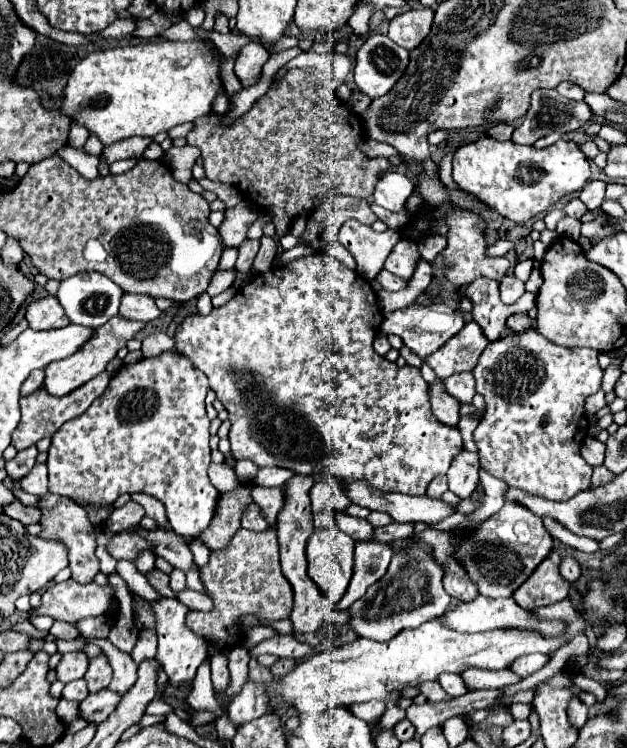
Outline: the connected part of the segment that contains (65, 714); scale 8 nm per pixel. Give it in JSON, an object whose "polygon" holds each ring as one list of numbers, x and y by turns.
{"polygon":[[59,699,59,703,57,703,57,707,55,707,55,713,57,713,57,717,63,721,63,723,69,723,69,721,73,721,75,717,77,717,77,705,79,703,75,703,75,701,67,701,67,699]]}

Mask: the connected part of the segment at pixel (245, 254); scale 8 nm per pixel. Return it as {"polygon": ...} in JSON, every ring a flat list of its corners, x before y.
{"polygon":[[249,239,243,241,239,247,239,259,237,259,235,269,243,273,251,273,251,265,253,265,257,251,259,251,259,241,249,241]]}

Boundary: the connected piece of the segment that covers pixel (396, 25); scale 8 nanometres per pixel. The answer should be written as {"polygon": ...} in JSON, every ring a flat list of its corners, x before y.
{"polygon":[[413,9,403,15,397,15,389,23,389,39,407,51,415,49,429,33,433,23,433,9]]}

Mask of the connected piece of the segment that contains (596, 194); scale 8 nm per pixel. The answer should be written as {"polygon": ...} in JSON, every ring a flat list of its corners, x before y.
{"polygon":[[589,181,589,185,585,185,585,189,581,189,579,193,579,199,587,207,587,211,597,211,599,205,603,203,603,197,605,197,603,181]]}

